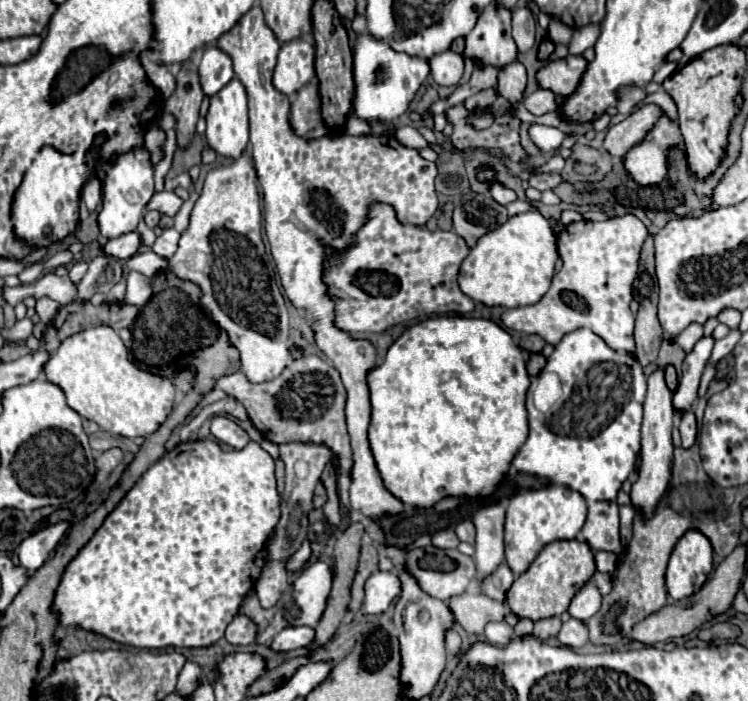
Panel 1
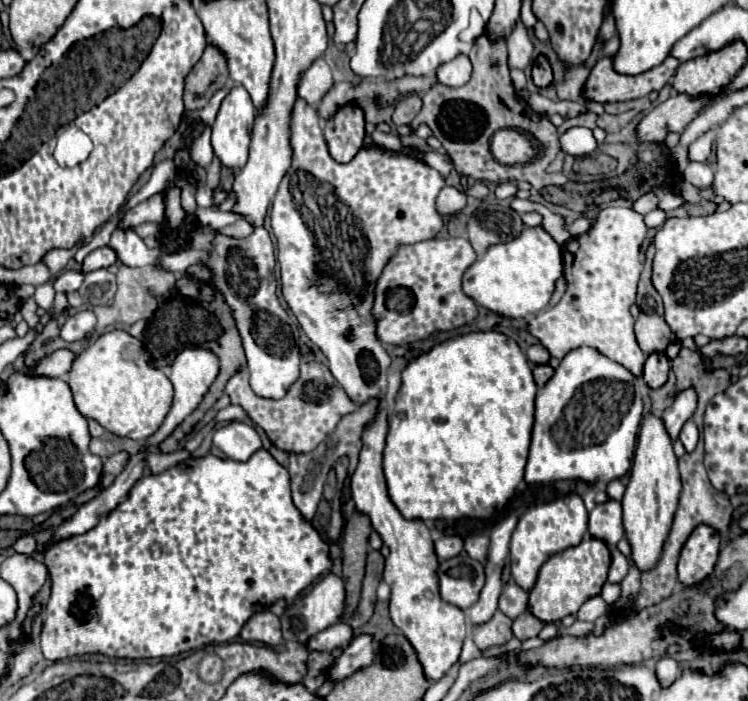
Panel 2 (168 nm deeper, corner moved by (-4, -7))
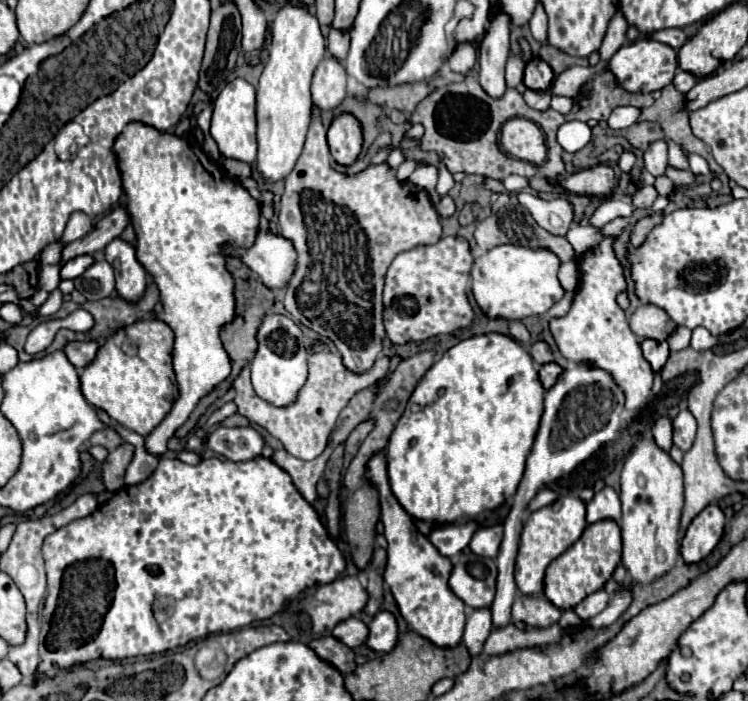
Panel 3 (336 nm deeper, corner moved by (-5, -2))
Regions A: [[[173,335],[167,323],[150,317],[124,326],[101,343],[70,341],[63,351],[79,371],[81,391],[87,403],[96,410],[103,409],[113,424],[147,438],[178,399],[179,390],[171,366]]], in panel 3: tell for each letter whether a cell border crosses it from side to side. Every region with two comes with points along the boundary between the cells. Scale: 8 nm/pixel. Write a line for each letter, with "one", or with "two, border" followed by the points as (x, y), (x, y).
A: two, border (99, 343), (94, 357), (79, 371)

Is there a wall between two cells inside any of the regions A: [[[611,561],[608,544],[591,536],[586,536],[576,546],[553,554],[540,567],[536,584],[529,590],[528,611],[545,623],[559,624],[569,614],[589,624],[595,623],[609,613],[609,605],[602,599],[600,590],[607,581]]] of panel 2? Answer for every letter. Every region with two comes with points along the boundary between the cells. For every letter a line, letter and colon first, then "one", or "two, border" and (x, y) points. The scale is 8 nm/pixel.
A: two, border (599, 595), (590, 597), (577, 610), (576, 614)

